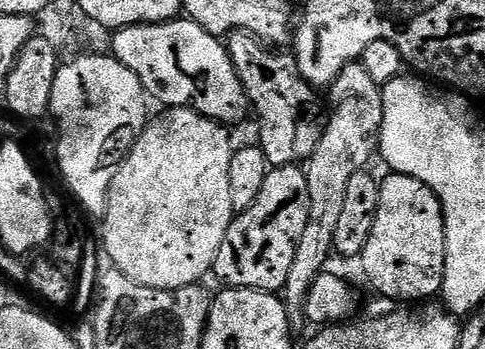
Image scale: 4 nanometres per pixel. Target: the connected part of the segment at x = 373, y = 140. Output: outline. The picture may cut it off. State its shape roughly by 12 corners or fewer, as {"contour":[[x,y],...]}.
{"contour":[[360,62],[328,86],[306,168],[310,219],[283,288],[287,317],[333,255],[353,175],[378,154],[382,88]]}

